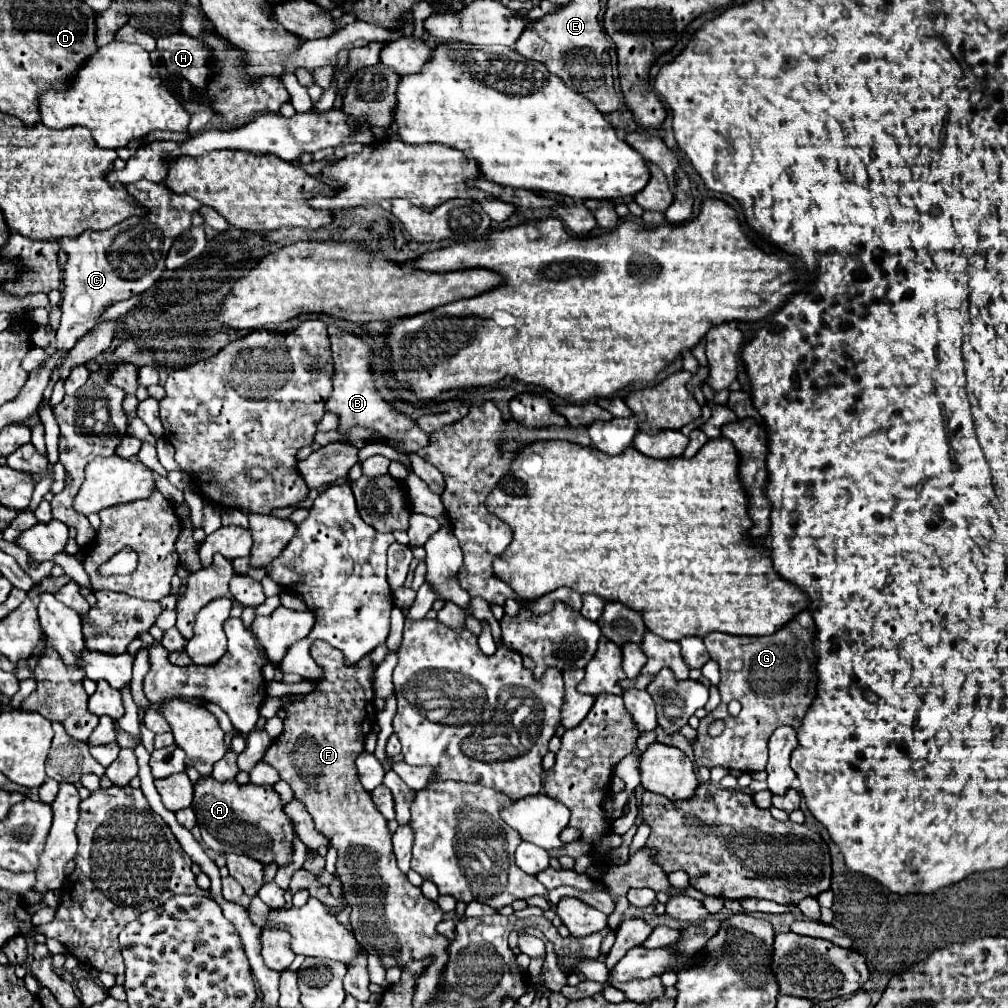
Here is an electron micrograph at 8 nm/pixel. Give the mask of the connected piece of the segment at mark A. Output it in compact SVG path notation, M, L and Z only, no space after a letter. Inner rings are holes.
M202 776L194 784L194 812L198 818L198 828L202 832L204 844L218 852L218 854L246 854L262 864L278 862L278 866L284 866L292 860L292 836L294 828L288 816L284 814L284 808L280 804L280 796L274 792L272 786L266 784L238 784L236 780L218 782L212 780L212 776Z

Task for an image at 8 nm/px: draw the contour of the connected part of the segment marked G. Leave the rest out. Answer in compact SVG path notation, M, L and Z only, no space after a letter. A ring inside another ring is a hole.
M808 610L800 612L772 636L754 638L710 632L704 638L710 658L720 666L718 690L722 704L704 720L700 720L698 740L692 742L696 766L722 766L742 772L758 772L766 768L768 738L772 732L778 726L792 726L796 730L802 724L812 700L816 698L816 658L812 652L812 638L814 620ZM732 698L742 704L742 712L738 716L730 716L726 710ZM714 720L722 720L726 724L720 736L708 734L708 726Z

